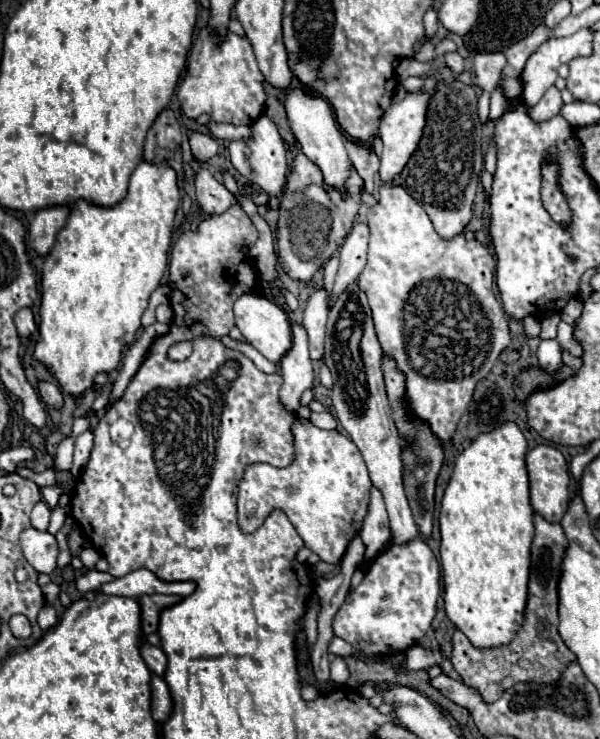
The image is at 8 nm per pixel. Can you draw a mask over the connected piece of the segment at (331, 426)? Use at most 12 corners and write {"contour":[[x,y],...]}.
{"contour":[[311,413],[309,421],[325,431],[335,431],[331,413]]}

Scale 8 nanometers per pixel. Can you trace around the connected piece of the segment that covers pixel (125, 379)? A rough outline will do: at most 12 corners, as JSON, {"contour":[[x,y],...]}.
{"contour":[[167,323],[145,327],[129,347],[107,403],[123,395],[145,359],[151,341],[169,331]]}

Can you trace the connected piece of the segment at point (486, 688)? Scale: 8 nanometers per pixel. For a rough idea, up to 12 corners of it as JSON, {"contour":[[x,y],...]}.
{"contour":[[533,515],[525,625],[503,647],[453,633],[451,663],[485,703],[553,683],[575,655],[557,631],[567,547]]}

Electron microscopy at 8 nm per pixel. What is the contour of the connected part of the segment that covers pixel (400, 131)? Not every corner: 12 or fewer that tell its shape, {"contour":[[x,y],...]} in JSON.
{"contour":[[423,93],[391,105],[379,127],[379,177],[395,181],[425,127]]}

